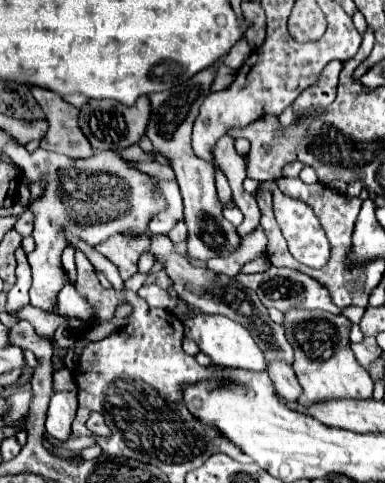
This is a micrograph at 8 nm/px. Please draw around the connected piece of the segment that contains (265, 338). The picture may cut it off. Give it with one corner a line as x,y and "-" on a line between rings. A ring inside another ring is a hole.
160,234
154,236
150,252
156,254
156,258
162,262
162,266
166,268
168,276
174,282
174,290
180,294
180,298
184,298
190,306
206,312
206,314
224,314
236,322
240,322
246,330
250,330
250,334
254,336
258,348
264,352
266,362
274,362
274,360
284,360
286,364
294,364
294,350
290,346
290,342
286,340
286,332
282,324
276,324
270,320
268,308
258,300
258,296
250,290
244,288
240,282
236,282
230,276
216,276
206,268
196,268
188,262
186,256
180,256
174,252
174,244
168,236

